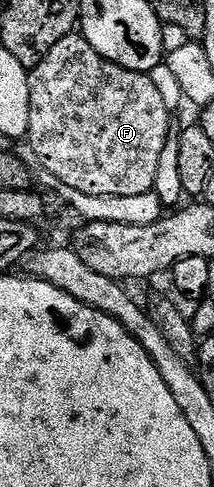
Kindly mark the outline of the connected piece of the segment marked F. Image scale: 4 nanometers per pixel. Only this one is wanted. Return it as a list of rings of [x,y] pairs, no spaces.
[[[75,32],[64,36],[44,60],[40,60],[38,66],[29,71],[30,94],[31,94],[31,116],[28,118],[28,130],[26,138],[32,151],[39,158],[39,167],[47,169],[52,176],[56,176],[60,183],[68,185],[69,188],[76,188],[77,191],[88,193],[89,196],[139,196],[140,193],[153,191],[156,184],[156,167],[160,164],[160,156],[164,153],[164,144],[172,137],[170,130],[170,118],[172,111],[164,108],[164,100],[160,97],[160,91],[152,84],[149,74],[141,74],[128,68],[120,68],[120,64],[112,64],[88,40],[82,37],[81,33]]]

